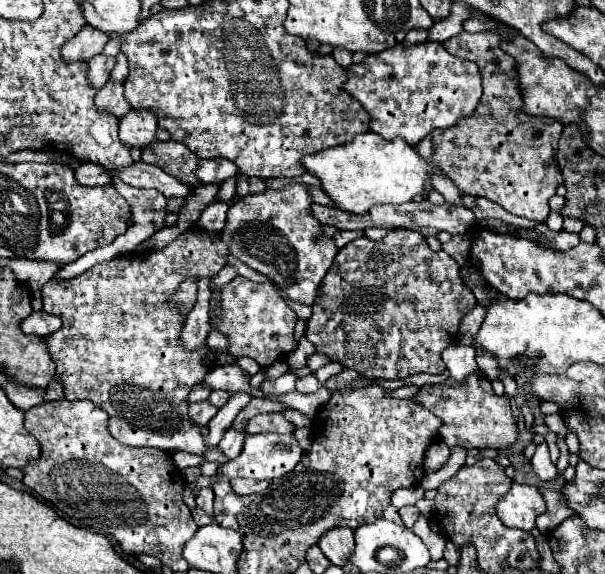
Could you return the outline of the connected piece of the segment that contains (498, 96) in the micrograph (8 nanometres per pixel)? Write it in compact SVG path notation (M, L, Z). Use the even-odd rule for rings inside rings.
M463 31L443 43L449 53L479 65L483 75L483 95L471 117L449 129L437 129L431 133L435 143L433 161L441 165L461 193L491 199L505 211L531 221L547 221L549 199L563 183L561 169L557 165L557 141L561 137L563 123L545 119L541 129L533 127L539 119L527 117L521 109L523 95L517 61L501 49L501 43L501 35L491 31Z

